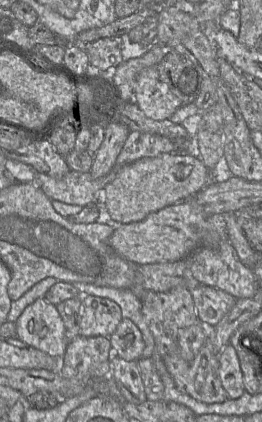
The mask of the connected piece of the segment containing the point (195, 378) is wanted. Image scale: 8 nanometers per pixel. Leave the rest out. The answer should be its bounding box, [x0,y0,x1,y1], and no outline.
[163,338,228,404]

